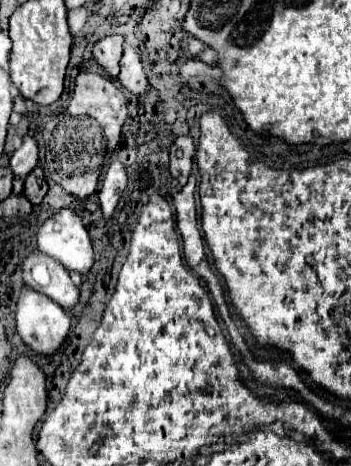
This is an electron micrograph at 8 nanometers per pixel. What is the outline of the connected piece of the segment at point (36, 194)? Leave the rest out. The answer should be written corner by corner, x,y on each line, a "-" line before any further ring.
41,166
33,168
33,172
25,178
23,194
27,196
27,200
31,204
39,204
43,200
43,196
47,194
47,182
45,182
45,174
43,174

